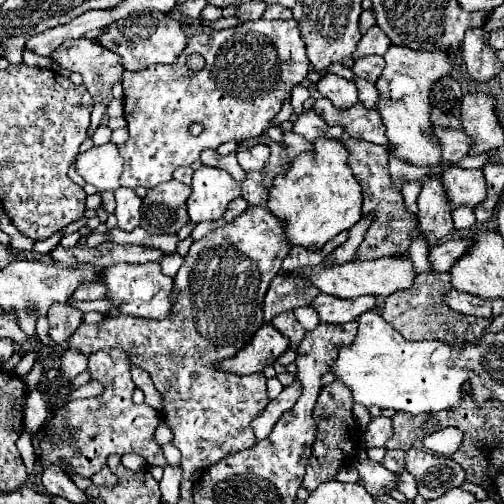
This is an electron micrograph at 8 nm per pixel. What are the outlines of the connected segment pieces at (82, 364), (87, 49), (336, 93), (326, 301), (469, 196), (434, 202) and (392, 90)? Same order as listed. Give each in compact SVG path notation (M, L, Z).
M66 349L62 353L62 365L60 365L60 377L62 381L70 381L74 379L76 375L80 375L82 371L86 371L88 367L88 357L82 355L80 351L72 351L72 349Z
M68 39L64 41L52 55L54 61L58 61L64 69L68 71L76 71L84 77L84 87L90 91L92 99L94 99L94 111L92 111L92 125L90 125L90 133L94 133L108 109L110 103L110 89L122 81L124 75L124 65L120 63L120 55L116 55L116 51L108 51L106 47L100 47L100 43L96 43L94 39Z
M328 73L316 83L316 87L322 97L328 97L340 109L348 109L358 103L358 89L354 81L348 81L344 77Z
M320 293L312 305L320 313L322 323L348 323L360 317L362 313L376 307L376 297L366 295L358 299L338 299L326 293Z
M448 165L444 169L444 187L452 207L470 205L476 207L484 201L486 183L482 169L462 169L458 165Z
M438 179L422 183L418 209L420 209L420 231L426 235L430 247L438 245L446 235L454 231L452 215L448 205L444 203L444 191Z
M392 45L388 53L384 53L384 61L386 67L376 81L376 89L380 93L376 111L386 127L388 151L414 167L432 169L442 165L440 141L432 135L434 125L430 121L430 91L436 79L442 79L456 69L456 63L450 59L448 51L418 51L400 45Z

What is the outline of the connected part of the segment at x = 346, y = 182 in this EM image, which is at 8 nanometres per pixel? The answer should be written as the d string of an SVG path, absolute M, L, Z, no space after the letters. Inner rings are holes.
M316 139L310 151L300 153L288 171L274 179L268 209L286 221L288 241L308 249L320 249L340 231L354 227L362 219L362 191L348 167L348 149L340 139Z

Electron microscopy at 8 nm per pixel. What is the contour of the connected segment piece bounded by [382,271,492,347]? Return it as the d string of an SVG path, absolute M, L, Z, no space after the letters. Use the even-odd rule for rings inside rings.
M436 271L420 273L416 275L410 289L396 291L390 297L386 297L382 317L408 341L436 339L454 347L466 347L470 343L476 343L480 337L484 337L484 331L490 327L492 319L480 319L474 315L460 315L452 311L444 303L444 295L450 291L450 287L452 287L450 273L436 273Z

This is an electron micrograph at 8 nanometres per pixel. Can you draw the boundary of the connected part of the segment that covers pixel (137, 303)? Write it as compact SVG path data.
M144 263L144 265L114 265L102 271L102 281L108 287L108 299L120 307L122 313L134 317L150 317L150 319L166 319L172 313L172 277L162 275L160 263Z

